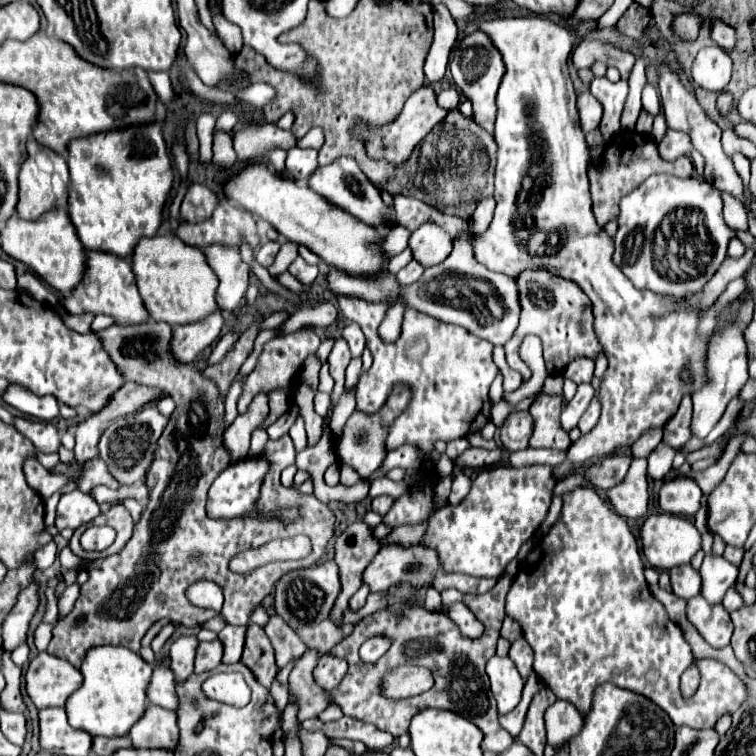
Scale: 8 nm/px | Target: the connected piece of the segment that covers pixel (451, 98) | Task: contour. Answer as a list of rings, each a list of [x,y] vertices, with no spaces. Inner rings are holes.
[[[448,87],[437,96],[437,102],[442,109],[454,109],[458,105],[458,89]]]

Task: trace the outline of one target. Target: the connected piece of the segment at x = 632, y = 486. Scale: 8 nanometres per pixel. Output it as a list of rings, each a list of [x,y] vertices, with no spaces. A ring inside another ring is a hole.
[[[632,459],[630,475],[626,475],[626,479],[620,485],[606,489],[606,499],[620,517],[644,517],[648,511],[646,459]]]

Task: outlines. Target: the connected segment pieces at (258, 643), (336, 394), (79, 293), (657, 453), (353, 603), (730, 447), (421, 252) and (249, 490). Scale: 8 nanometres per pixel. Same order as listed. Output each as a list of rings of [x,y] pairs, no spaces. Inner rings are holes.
[[[250,623],[248,633],[246,633],[246,643],[244,643],[244,653],[242,659],[252,673],[256,673],[256,679],[264,685],[270,687],[274,677],[276,677],[276,665],[274,665],[274,647],[270,645],[270,639],[266,637],[264,629]]]
[[[340,337],[336,339],[334,347],[332,347],[332,353],[328,357],[328,365],[330,365],[330,375],[332,379],[336,381],[334,389],[332,389],[332,401],[336,403],[340,399],[340,395],[344,393],[344,373],[346,373],[346,367],[350,363],[350,351],[348,351],[348,345],[346,341]]]
[[[88,249],[84,251],[86,251],[84,275],[82,275],[82,281],[76,285],[76,289],[64,299],[66,311],[72,315],[104,313],[104,315],[114,317],[116,323],[120,325],[138,325],[138,323],[148,321],[148,313],[138,295],[130,259],[118,257],[114,253],[104,253],[104,251],[88,251]],[[90,285],[96,285],[96,287],[90,287]]]
[[[660,443],[650,455],[648,455],[648,475],[652,479],[662,479],[670,467],[672,467],[672,459],[674,459],[676,451],[670,449],[668,445]]]
[[[360,585],[360,589],[350,597],[350,607],[352,609],[360,609],[362,605],[364,605],[364,601],[366,601],[366,597],[368,597],[368,593],[370,593],[370,589],[368,589],[368,585]]]
[[[748,433],[733,437],[726,446],[719,460],[708,469],[700,472],[690,472],[687,477],[694,479],[704,494],[711,493],[722,481],[732,461],[740,451]]]
[[[428,221],[412,231],[408,245],[412,249],[414,259],[422,267],[432,267],[448,257],[448,253],[452,251],[454,239],[448,237],[444,229],[438,229],[436,223]]]
[[[260,457],[226,467],[208,491],[210,517],[236,517],[254,509],[268,463]]]

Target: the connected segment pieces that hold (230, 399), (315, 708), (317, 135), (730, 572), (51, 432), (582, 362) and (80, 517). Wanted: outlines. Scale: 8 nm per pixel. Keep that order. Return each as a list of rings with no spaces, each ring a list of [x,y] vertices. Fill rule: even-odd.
[[[244,379],[238,381],[238,383],[234,383],[234,385],[230,387],[230,393],[228,393],[226,401],[224,401],[224,429],[228,429],[239,414],[237,411],[237,401],[238,395],[240,395],[240,391],[242,391],[242,383],[244,383]]]
[[[314,651],[304,653],[288,677],[288,693],[300,701],[300,723],[308,717],[318,717],[326,709],[326,693],[314,683],[312,669],[318,657]]]
[[[312,129],[304,139],[300,139],[298,141],[298,147],[300,149],[320,149],[322,147],[322,143],[324,143],[324,135],[322,135],[322,131],[320,129]]]
[[[708,537],[702,543],[702,549],[706,551],[706,557],[704,557],[704,563],[700,567],[700,577],[702,577],[702,591],[700,591],[700,595],[708,603],[716,605],[716,603],[722,601],[726,589],[736,583],[740,567],[728,563],[724,557],[712,557],[710,547],[712,547],[712,539]]]
[[[14,419],[14,427],[24,433],[24,437],[28,437],[40,453],[56,453],[60,447],[60,435],[52,423]]]
[[[576,357],[566,365],[566,379],[572,379],[574,383],[588,383],[594,375],[594,361],[588,357]]]
[[[72,491],[60,497],[56,511],[56,527],[62,531],[64,527],[78,529],[82,523],[90,523],[98,515],[98,503],[80,491]]]

